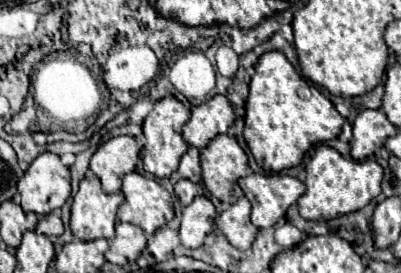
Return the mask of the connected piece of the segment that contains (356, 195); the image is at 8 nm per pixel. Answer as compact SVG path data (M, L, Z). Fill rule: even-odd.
M324 144L314 148L310 162L306 164L306 174L306 192L298 200L300 216L306 220L332 220L336 216L364 208L372 198L380 194L380 184L384 176L382 166L378 162L346 160L334 148Z

